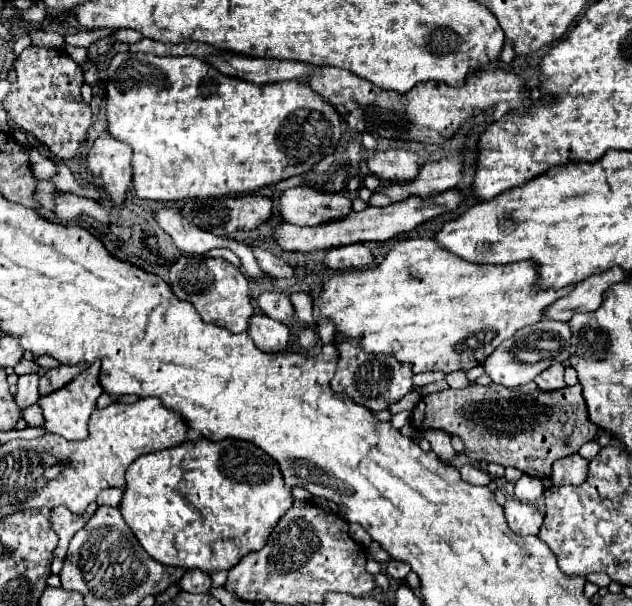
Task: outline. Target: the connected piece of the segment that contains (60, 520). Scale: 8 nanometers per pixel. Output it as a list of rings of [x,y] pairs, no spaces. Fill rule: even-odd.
[[[57,506],[57,508],[51,510],[49,520],[51,520],[51,528],[59,536],[59,544],[57,544],[55,552],[53,552],[53,556],[59,558],[59,560],[65,560],[67,546],[69,546],[73,534],[85,526],[85,518],[71,514],[65,506]]]

